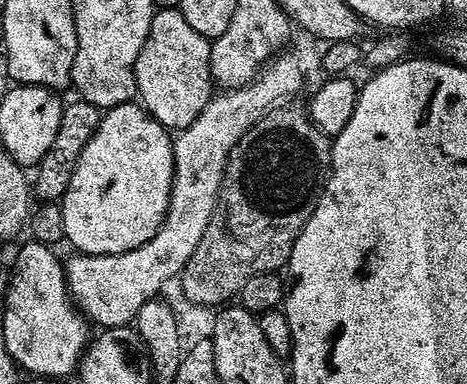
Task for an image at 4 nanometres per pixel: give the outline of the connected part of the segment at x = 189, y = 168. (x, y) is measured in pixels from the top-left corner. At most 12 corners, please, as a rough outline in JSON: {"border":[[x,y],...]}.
{"border":[[288,52],[219,92],[173,138],[171,206],[120,254],[72,253],[67,288],[99,328],[128,325],[178,279],[227,158],[303,86]]}

